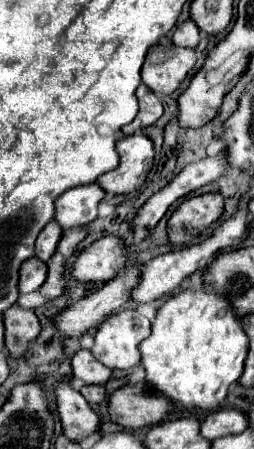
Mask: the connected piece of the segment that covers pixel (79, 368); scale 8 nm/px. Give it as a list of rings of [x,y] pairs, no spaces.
[[[84,334],[81,338],[80,349],[74,358],[72,358],[72,374],[79,383],[86,384],[106,384],[108,378],[112,376],[110,368],[104,368],[94,356],[90,354],[90,348],[93,346],[93,337]]]

